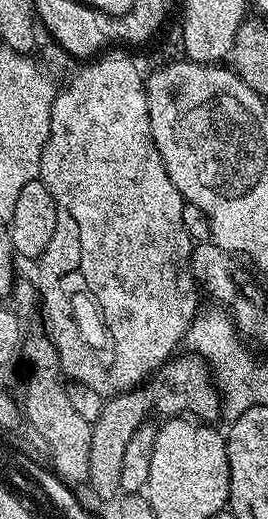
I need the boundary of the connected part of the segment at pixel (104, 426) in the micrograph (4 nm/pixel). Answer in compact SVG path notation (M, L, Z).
M187 352L184 355L184 358L175 356L164 362L142 386L129 390L126 394L108 397L104 401L101 416L97 416L97 420L91 423L89 476L86 481L86 485L91 486L97 497L114 499L120 493L119 477L125 447L141 423L155 416L151 414L163 414L164 419L188 414L204 424L214 423L214 418L220 417L219 387L215 385L210 367L197 354Z

